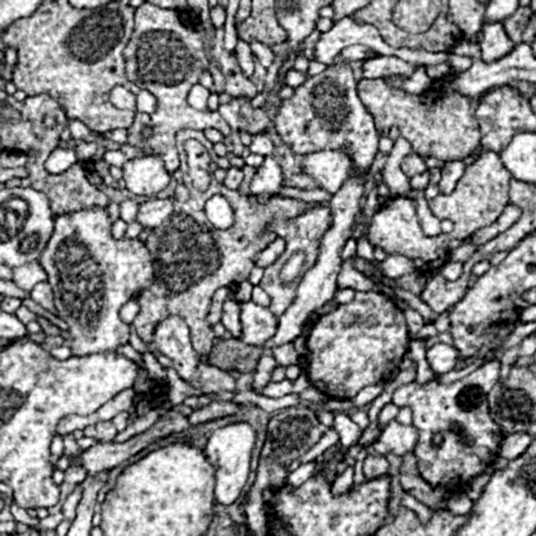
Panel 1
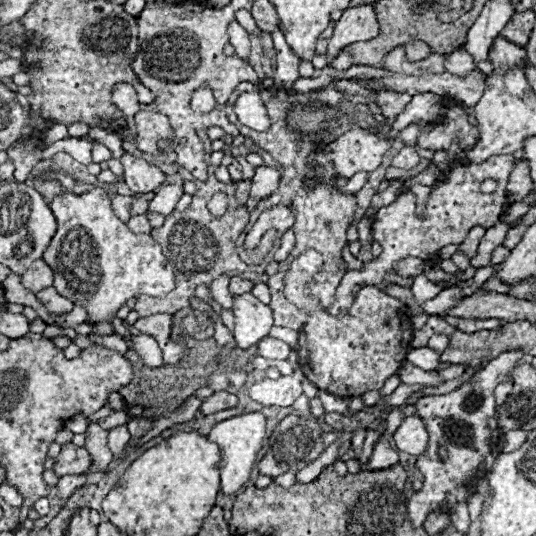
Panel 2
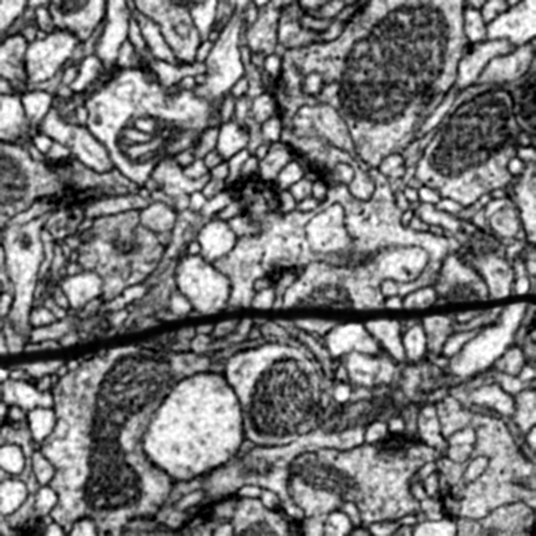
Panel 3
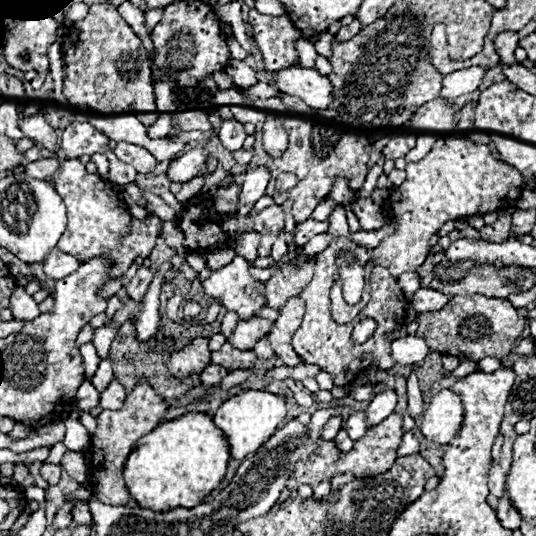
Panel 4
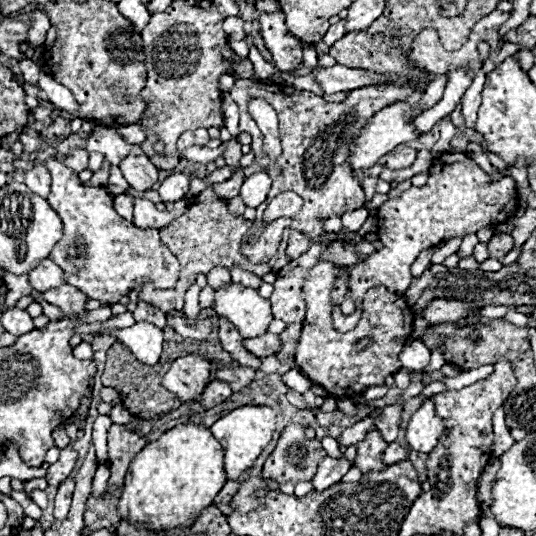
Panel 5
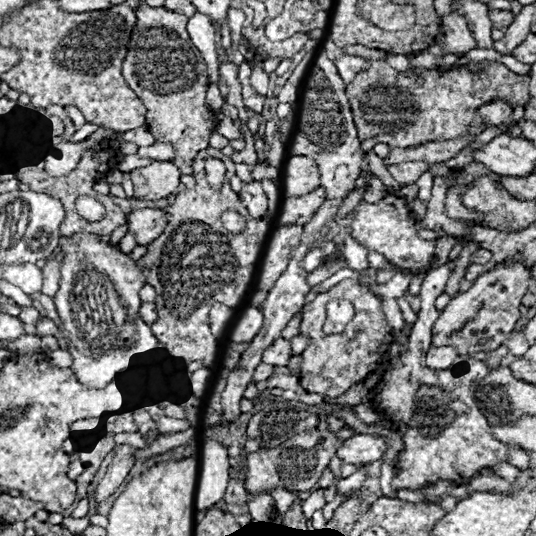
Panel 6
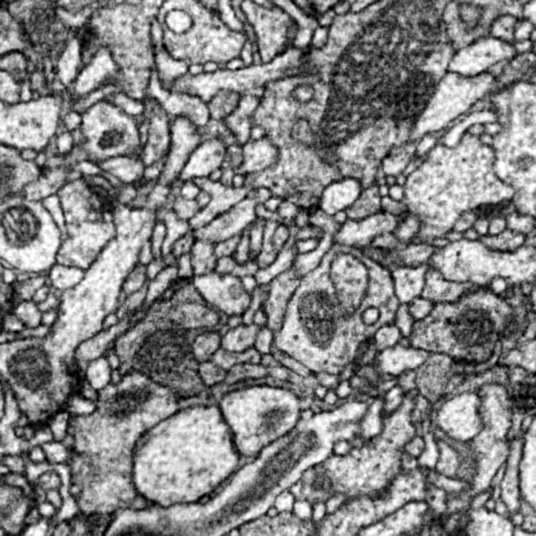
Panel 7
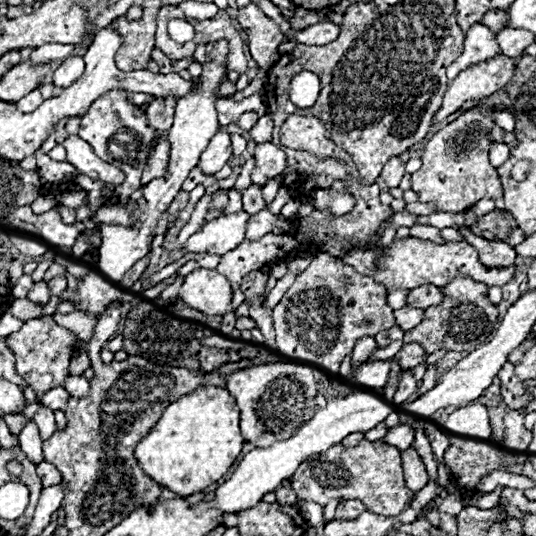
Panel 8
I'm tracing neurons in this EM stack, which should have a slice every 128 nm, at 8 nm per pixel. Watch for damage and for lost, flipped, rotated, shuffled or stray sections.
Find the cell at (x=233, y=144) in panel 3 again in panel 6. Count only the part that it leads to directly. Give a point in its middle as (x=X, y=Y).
(x=146, y=223)

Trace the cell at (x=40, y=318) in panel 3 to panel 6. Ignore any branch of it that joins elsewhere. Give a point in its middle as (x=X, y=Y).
(x=0, y=327)

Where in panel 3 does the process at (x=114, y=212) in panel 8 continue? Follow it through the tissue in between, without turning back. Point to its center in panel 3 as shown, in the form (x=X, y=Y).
(x=119, y=271)

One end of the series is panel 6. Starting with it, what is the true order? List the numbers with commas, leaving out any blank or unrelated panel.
6, 1, 2, 5, 4, 7, 8, 3

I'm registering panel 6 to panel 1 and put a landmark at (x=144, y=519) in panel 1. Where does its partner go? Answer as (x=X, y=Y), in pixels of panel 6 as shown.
(x=157, y=522)

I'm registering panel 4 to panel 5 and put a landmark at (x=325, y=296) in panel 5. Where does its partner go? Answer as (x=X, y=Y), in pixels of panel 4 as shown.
(x=326, y=285)

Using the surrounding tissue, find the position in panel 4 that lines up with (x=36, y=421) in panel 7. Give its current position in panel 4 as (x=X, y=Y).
(x=37, y=415)

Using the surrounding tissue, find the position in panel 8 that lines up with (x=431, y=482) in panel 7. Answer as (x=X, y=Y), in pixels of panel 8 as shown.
(x=435, y=471)

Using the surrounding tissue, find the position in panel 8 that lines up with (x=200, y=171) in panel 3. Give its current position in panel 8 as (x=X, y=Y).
(x=195, y=172)

